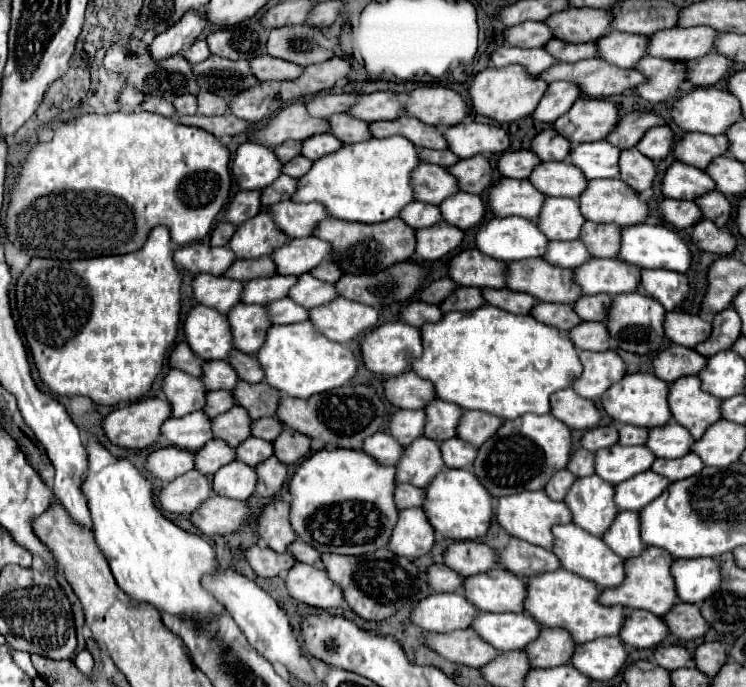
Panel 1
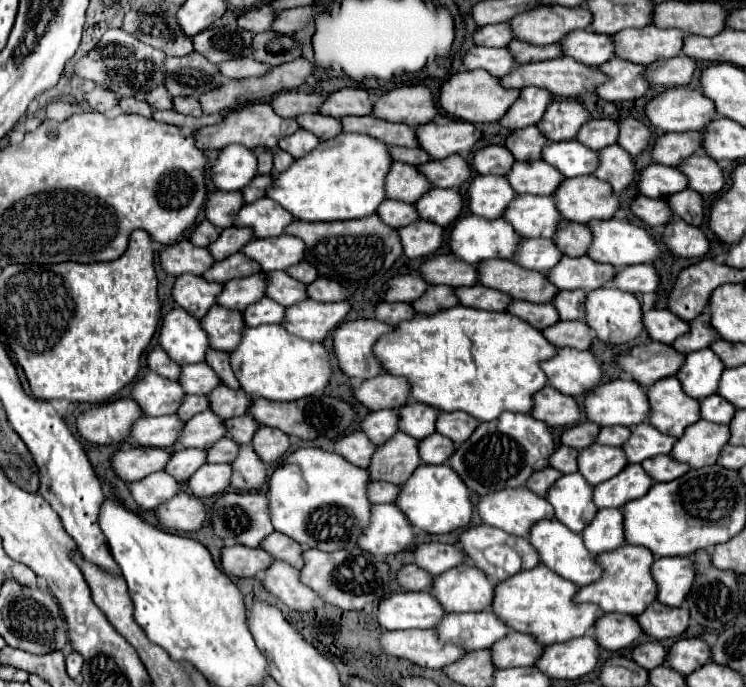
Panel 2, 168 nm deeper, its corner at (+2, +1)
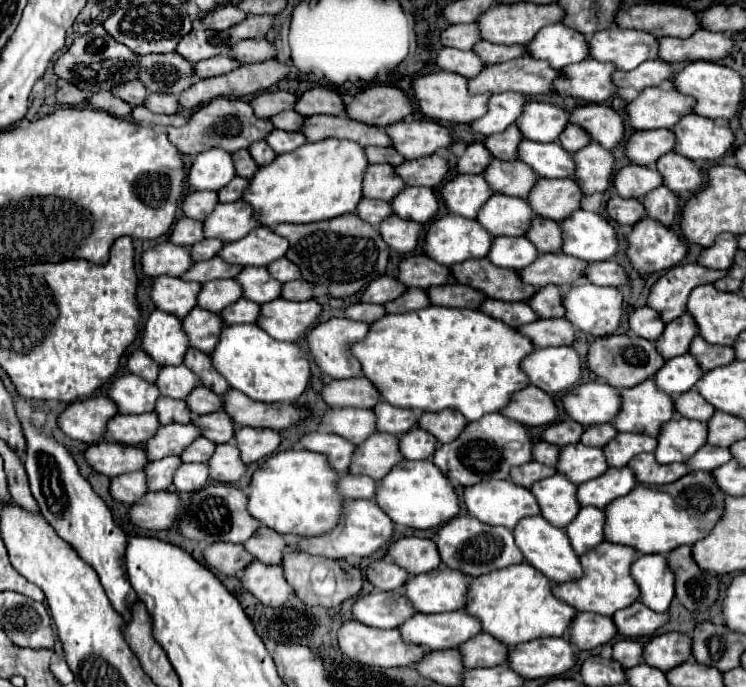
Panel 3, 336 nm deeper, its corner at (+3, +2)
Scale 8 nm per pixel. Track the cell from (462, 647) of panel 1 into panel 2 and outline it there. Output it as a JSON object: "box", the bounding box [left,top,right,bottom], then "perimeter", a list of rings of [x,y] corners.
{"box":[379,629,465,669],"perimeter":[[[433,629],[383,631],[379,635],[379,647],[385,651],[385,655],[401,657],[429,669],[441,669],[465,655],[461,647],[441,643]]]}

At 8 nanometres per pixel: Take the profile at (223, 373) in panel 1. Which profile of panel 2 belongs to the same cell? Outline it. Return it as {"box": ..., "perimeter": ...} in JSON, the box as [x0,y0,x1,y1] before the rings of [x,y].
{"box":[179,363,219,395],"perimeter":[[[207,363],[183,365],[179,375],[179,385],[187,395],[209,395],[219,385],[217,373]]]}

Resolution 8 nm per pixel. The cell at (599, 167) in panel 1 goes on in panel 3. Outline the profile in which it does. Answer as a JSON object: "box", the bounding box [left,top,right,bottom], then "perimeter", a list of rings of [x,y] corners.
{"box":[520,140,576,178],"perimeter":[[[522,140],[520,160],[532,166],[540,178],[570,178],[576,172],[574,154],[564,150],[562,144],[542,144],[532,140]]]}

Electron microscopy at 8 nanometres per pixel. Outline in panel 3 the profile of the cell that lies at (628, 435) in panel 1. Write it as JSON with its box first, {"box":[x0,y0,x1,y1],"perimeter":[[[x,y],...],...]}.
{"box":[582,424,618,448],"perimeter":[[[598,424],[598,426],[590,426],[586,428],[586,434],[582,434],[582,442],[588,446],[600,446],[604,448],[614,436],[618,434],[618,430],[610,424]]]}

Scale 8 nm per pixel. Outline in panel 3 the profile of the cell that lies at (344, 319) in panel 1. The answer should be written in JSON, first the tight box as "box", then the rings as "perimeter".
{"box":[258,298,322,342],"perimeter":[[[278,298],[274,302],[262,304],[258,326],[264,328],[276,340],[296,342],[302,338],[312,324],[322,314],[322,306],[316,300],[294,302],[286,298]]]}

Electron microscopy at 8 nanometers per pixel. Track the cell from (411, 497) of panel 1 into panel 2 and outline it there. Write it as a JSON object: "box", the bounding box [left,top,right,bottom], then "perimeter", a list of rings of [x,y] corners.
{"box":[367,481,399,503],"perimeter":[[[369,481],[367,483],[367,497],[371,503],[393,503],[399,493],[399,487],[393,483],[383,483],[383,481]]]}

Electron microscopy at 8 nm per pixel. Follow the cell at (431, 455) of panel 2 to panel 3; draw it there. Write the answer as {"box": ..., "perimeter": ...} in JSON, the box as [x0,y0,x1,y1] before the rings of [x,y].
{"box":[400,428,438,460],"perimeter":[[[414,428],[400,438],[400,446],[406,460],[430,460],[438,448],[438,440],[430,432]]]}

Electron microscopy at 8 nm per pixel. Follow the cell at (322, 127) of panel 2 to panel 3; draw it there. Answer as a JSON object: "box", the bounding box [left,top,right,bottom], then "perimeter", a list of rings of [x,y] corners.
{"box":[272,110,304,130],"perimeter":[[[286,110],[284,114],[276,114],[272,118],[272,124],[280,130],[302,130],[304,126],[304,116],[300,116],[294,110]]]}

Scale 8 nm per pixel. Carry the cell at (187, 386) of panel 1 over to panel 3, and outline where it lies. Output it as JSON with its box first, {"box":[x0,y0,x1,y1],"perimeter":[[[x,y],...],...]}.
{"box":[108,374,162,414],"perimeter":[[[124,374],[116,378],[108,390],[108,396],[116,402],[122,414],[144,414],[156,408],[156,400],[162,396],[158,386],[136,374]]]}

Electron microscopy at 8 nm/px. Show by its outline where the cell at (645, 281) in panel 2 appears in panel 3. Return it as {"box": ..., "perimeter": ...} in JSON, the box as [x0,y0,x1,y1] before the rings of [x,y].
{"box":[586,260,630,288],"perimeter":[[[610,260],[610,262],[592,262],[590,270],[586,270],[586,278],[596,286],[614,286],[614,288],[626,286],[630,282],[624,268],[614,260]]]}

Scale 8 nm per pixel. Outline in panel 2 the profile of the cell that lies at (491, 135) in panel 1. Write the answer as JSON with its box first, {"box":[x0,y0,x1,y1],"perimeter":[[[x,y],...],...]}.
{"box":[415,119,481,159],"perimeter":[[[451,119],[449,123],[425,123],[415,129],[419,147],[427,151],[433,159],[445,159],[459,151],[471,151],[481,133],[475,125]]]}

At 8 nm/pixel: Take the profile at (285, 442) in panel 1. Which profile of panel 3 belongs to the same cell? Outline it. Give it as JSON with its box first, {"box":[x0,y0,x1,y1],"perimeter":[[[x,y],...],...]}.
{"box":[236,426,282,464],"perimeter":[[[240,426],[236,430],[236,446],[240,448],[240,456],[246,464],[258,462],[280,446],[282,436],[276,430],[270,428],[250,428],[250,426]]]}

